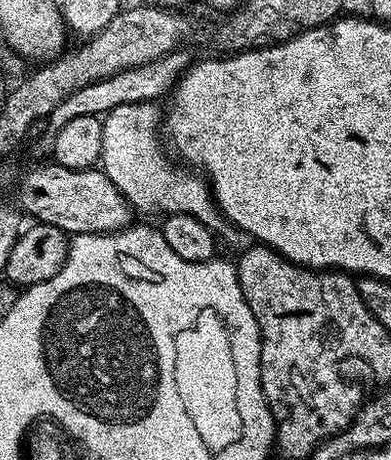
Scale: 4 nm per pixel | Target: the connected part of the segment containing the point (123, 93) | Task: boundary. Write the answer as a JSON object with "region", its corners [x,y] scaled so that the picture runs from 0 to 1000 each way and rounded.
{"region":[[[460,104],[412,122],[402,130],[381,130],[381,139],[361,139],[350,148],[330,148],[279,165],[269,174],[248,174],[217,183],[217,191],[197,191],[187,209],[166,209],[146,235],[115,261],[130,287],[166,278],[187,252],[238,252],[251,257],[274,250],[284,237],[350,222],[396,222],[407,211],[430,207],[455,180],[460,165],[494,139],[494,124],[478,104]]]}

